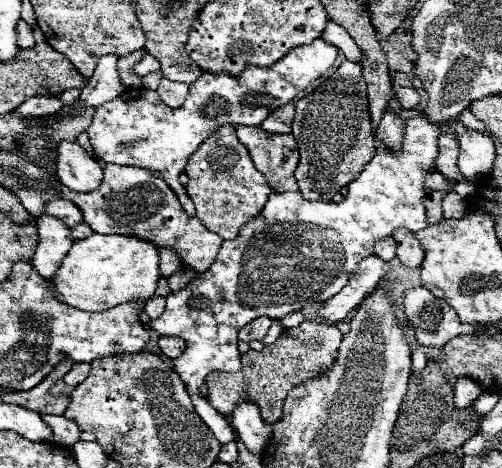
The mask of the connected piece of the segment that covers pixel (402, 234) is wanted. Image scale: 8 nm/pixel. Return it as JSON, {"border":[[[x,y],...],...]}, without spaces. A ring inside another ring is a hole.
{"border":[[[397,229],[393,233],[393,237],[397,239],[397,257],[405,267],[417,269],[423,263],[423,249],[419,245],[419,241],[413,237],[411,231],[407,229]]]}

